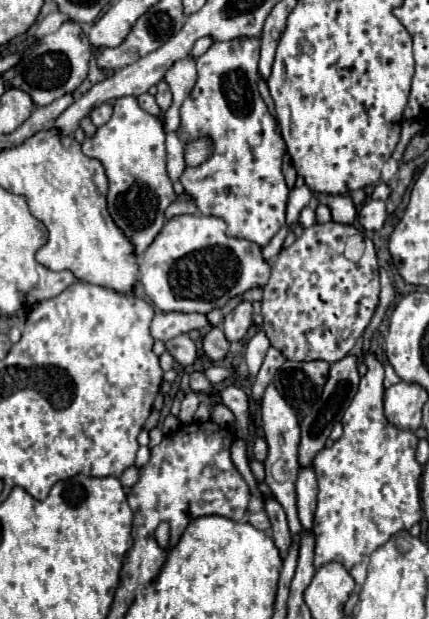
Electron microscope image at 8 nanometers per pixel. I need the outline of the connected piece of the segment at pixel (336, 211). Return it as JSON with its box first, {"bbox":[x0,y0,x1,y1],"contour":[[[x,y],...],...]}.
{"bbox":[312,192,356,224],"contour":[[[312,192],[312,196],[320,204],[326,204],[330,208],[334,222],[340,222],[340,224],[352,224],[354,222],[356,208],[354,208],[350,198],[346,198],[346,196],[330,196],[330,194],[322,194],[322,192]]]}

